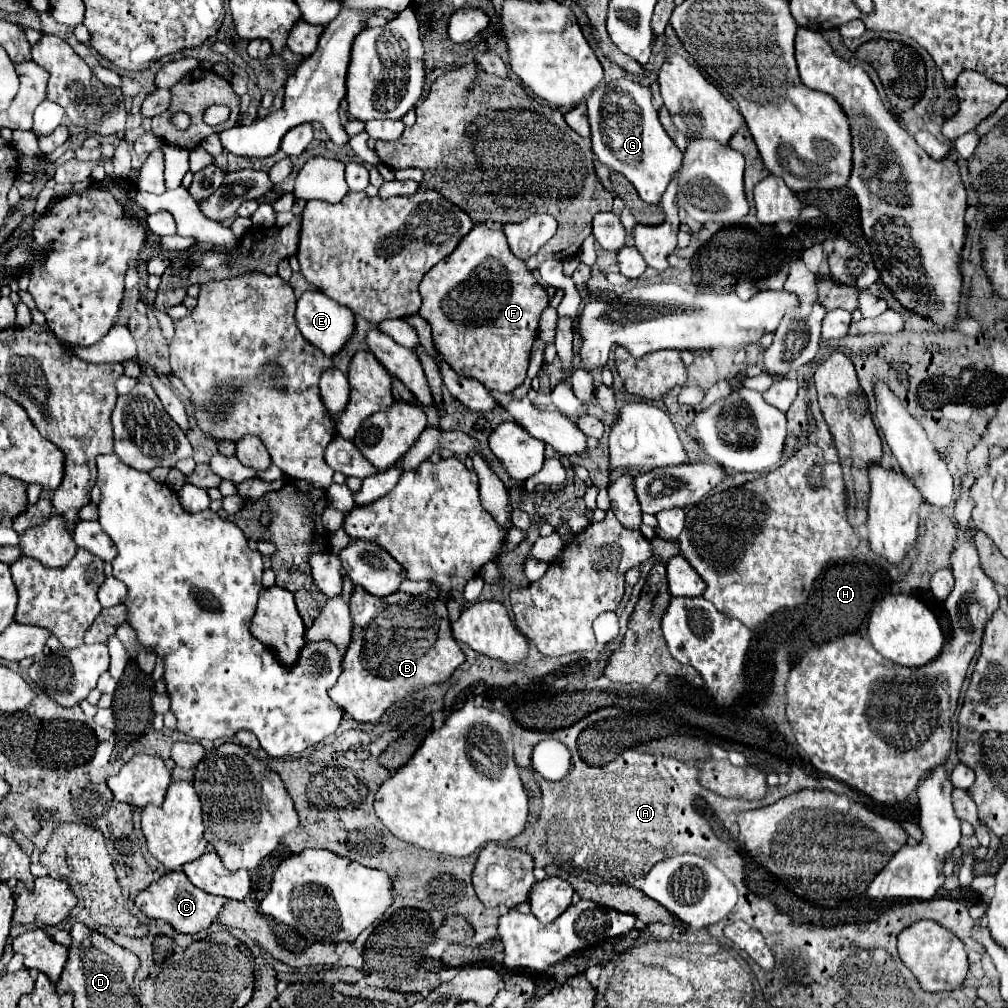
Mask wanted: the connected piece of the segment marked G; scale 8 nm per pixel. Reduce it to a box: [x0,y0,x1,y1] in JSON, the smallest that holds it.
[587,78,681,204]

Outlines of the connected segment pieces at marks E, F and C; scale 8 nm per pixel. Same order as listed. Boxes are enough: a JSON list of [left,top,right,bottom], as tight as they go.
[[295,290,353,356],[419,224,549,392],[135,870,227,934]]

